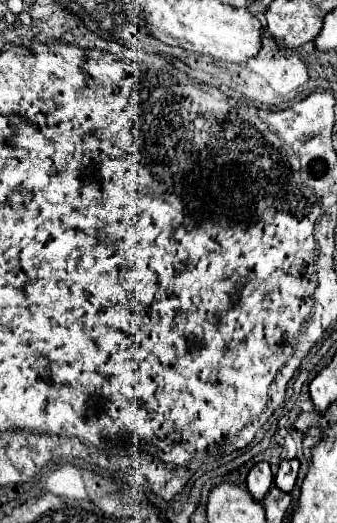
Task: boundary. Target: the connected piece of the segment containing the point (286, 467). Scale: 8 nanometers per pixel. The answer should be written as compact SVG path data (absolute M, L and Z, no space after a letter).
M285 459L275 475L275 487L279 487L281 491L289 493L295 485L297 479L297 471L299 471L299 461L297 459Z

